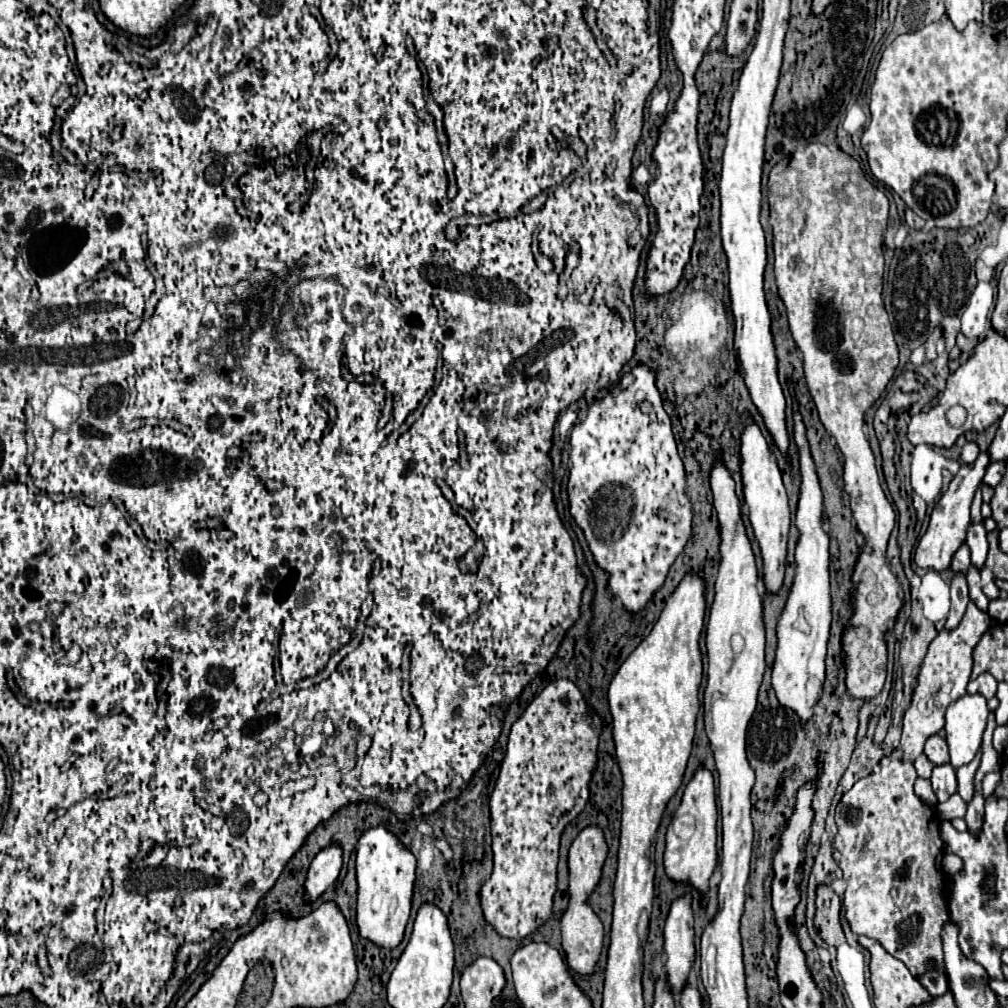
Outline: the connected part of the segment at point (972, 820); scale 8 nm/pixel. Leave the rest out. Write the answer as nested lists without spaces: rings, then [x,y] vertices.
[[[977,790],[977,796],[967,805],[964,820],[968,830],[975,836],[979,836],[981,826],[983,826],[983,800],[981,800],[981,792],[979,790]]]

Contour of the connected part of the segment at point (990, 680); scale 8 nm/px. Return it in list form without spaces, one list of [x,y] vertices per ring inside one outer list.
[[[983,672],[983,674],[979,674],[975,680],[969,682],[967,692],[969,692],[969,694],[979,692],[979,694],[983,694],[983,696],[989,700],[989,698],[993,698],[995,692],[997,692],[997,680],[995,680],[989,672]]]

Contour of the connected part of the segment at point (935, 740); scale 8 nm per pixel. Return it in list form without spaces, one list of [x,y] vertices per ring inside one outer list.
[[[931,736],[931,738],[927,740],[927,744],[925,744],[925,754],[927,754],[927,758],[929,758],[933,764],[937,764],[937,766],[949,764],[949,746],[947,746],[947,742],[945,742],[941,736]]]

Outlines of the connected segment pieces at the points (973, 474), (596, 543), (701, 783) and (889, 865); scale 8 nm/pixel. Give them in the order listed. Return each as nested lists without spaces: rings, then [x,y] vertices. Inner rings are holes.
[[[981,452],[971,466],[961,464],[961,470],[957,472],[953,482],[949,484],[947,492],[935,504],[935,508],[931,512],[929,528],[917,544],[917,550],[915,550],[915,564],[917,566],[933,568],[937,572],[943,572],[951,566],[953,552],[957,552],[957,548],[961,548],[961,544],[965,542],[965,532],[969,526],[969,508],[971,508],[977,486],[983,482],[987,466],[989,466],[989,452]]]
[[[639,364],[629,374],[623,374],[611,394],[589,406],[585,420],[575,424],[569,436],[569,462],[573,464],[567,484],[569,512],[583,530],[595,564],[609,574],[607,588],[621,600],[629,614],[639,614],[663,586],[671,564],[691,536],[693,514],[685,494],[685,468],[677,454],[671,420],[663,410],[655,378],[657,374],[647,364]],[[643,400],[653,404],[649,414],[639,410],[639,402]]]
[[[699,766],[689,784],[685,786],[683,800],[667,828],[667,850],[665,850],[665,872],[675,882],[689,882],[705,894],[709,890],[709,878],[717,864],[717,804],[715,804],[715,786],[713,774]],[[679,822],[679,824],[673,824]]]
[[[891,762],[881,766],[877,772],[861,778],[855,786],[843,794],[841,802],[835,808],[837,836],[835,848],[839,850],[839,866],[843,878],[847,880],[843,906],[851,930],[855,934],[865,934],[899,958],[913,976],[921,976],[929,970],[945,972],[943,962],[943,942],[941,930],[949,922],[949,888],[951,880],[941,868],[943,860],[943,842],[939,838],[939,814],[925,806],[913,792],[913,782],[917,772],[913,764]]]

